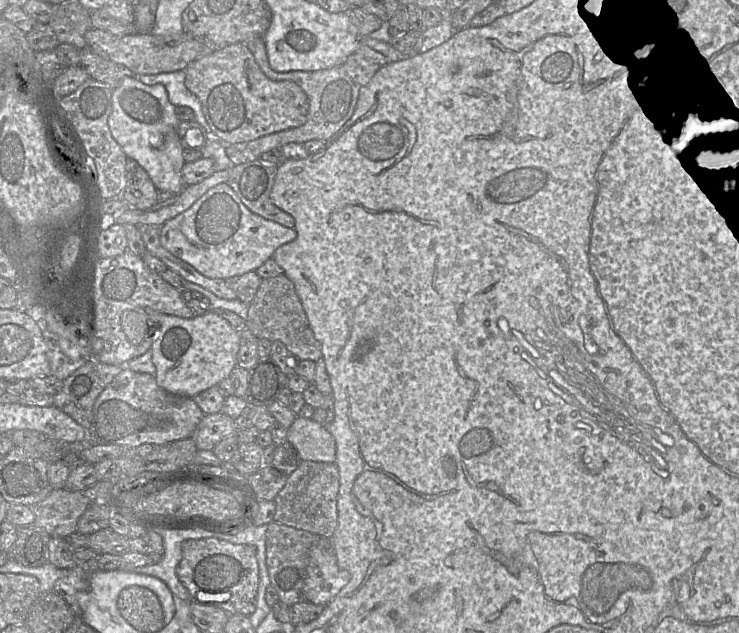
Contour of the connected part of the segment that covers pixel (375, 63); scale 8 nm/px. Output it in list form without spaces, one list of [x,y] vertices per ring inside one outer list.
[[[257,37],[245,42],[261,71],[271,80],[288,80],[296,83],[305,92],[309,100],[307,121],[299,127],[268,134],[248,142],[226,144],[226,154],[234,165],[258,160],[271,149],[280,149],[285,144],[305,143],[309,140],[326,141],[335,135],[352,116],[358,100],[360,89],[366,86],[375,73],[388,63],[380,52],[365,45],[360,38],[356,51],[342,63],[318,71],[276,72],[269,66],[264,37]]]

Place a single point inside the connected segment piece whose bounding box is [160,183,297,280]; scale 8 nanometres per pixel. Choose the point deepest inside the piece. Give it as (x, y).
(218, 235)

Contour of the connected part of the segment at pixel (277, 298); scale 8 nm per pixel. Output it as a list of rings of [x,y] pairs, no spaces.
[[[284,273],[262,279],[252,303],[248,306],[246,328],[258,339],[281,341],[299,360],[316,362],[323,357],[321,344],[314,336],[295,286]]]

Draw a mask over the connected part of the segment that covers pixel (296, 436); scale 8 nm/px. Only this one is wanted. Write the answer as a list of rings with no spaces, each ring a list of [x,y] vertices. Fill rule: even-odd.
[[[296,416],[292,425],[287,429],[287,441],[296,449],[302,461],[335,463],[335,440],[327,428],[313,419]]]

